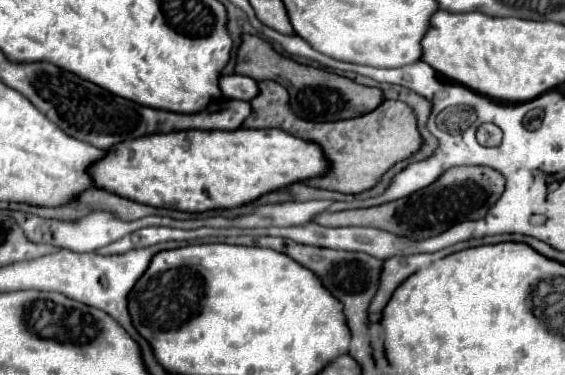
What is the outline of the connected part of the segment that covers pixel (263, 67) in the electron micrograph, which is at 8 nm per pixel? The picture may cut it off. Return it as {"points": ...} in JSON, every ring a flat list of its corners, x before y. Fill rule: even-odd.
{"points":[[243,34,241,44,237,48,237,66,235,74,249,76,255,80,275,80,281,86,287,88,291,96,291,108,299,118,313,120,313,122,331,122,331,120,345,120,345,118,355,118,361,114,371,112,379,102,383,100,383,94,379,88,367,88,361,84,351,82,349,78,343,78,339,74,313,68,313,66,303,66,293,62,291,58,285,58,277,54,269,42,257,36]]}

